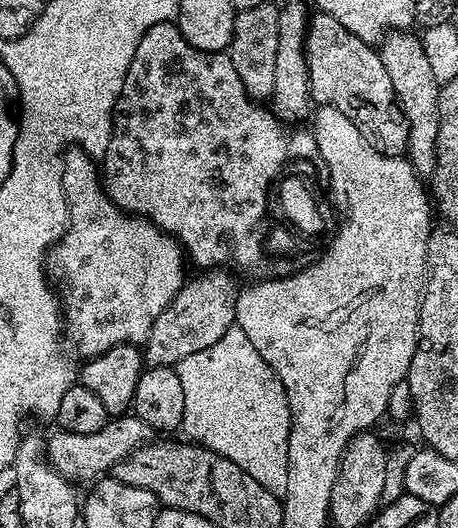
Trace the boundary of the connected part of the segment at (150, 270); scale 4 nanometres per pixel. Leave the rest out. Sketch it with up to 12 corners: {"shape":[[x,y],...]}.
{"shape":[[69,149],[47,252],[81,357],[144,344],[187,282],[181,244]]}

